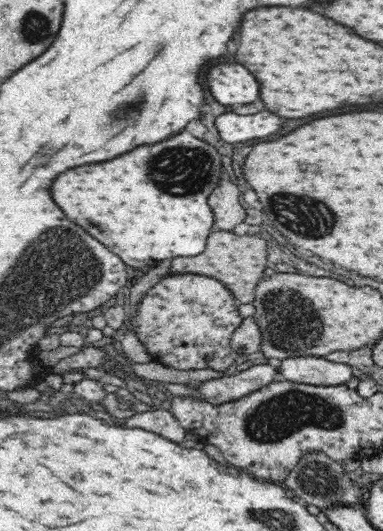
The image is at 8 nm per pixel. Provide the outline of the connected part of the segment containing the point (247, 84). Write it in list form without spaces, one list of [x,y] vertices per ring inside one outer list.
[[[221,63],[209,67],[205,79],[211,95],[223,105],[247,105],[259,99],[259,85],[243,65]]]

